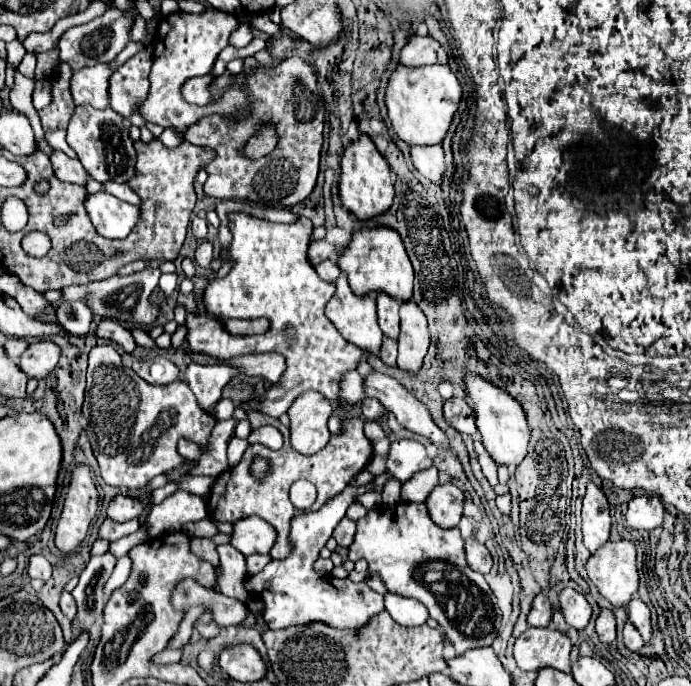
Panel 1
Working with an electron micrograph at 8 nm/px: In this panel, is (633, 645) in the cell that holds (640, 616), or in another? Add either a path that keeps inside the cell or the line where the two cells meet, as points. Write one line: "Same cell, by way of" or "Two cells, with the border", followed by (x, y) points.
Two cells, with the border (628, 619), (634, 624), (634, 627), (638, 629), (639, 634), (643, 637), (643, 642), (645, 644)

